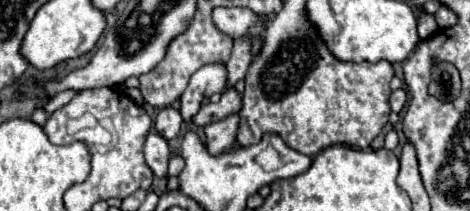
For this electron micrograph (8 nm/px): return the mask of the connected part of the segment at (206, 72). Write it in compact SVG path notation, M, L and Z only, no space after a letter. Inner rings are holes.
M224 62L218 64L206 64L202 66L188 82L188 88L184 90L180 98L180 114L186 122L192 120L192 116L200 110L200 104L204 98L210 98L214 92L224 92L224 84L228 80L228 70L224 68Z

